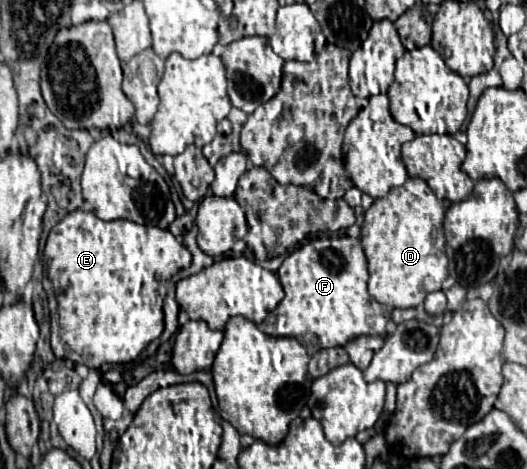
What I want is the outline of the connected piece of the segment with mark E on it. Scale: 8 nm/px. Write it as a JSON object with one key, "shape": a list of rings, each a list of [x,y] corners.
{"shape":[[[74,210],[66,214],[52,230],[44,248],[44,290],[50,308],[50,342],[58,358],[100,368],[102,364],[132,362],[164,330],[160,286],[178,270],[188,268],[190,252],[168,230],[140,226],[130,220],[104,222],[94,212]]]}

